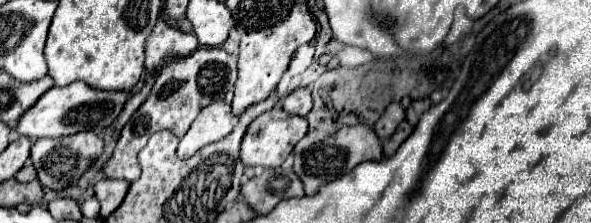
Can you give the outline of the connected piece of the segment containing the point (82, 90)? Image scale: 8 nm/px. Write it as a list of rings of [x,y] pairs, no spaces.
[[[74,81],[74,85],[66,87],[52,87],[46,91],[18,121],[16,131],[18,135],[26,135],[32,141],[40,137],[64,137],[74,135],[78,131],[102,131],[106,129],[122,111],[128,93],[114,93],[114,91],[100,91],[90,89],[84,81]]]

